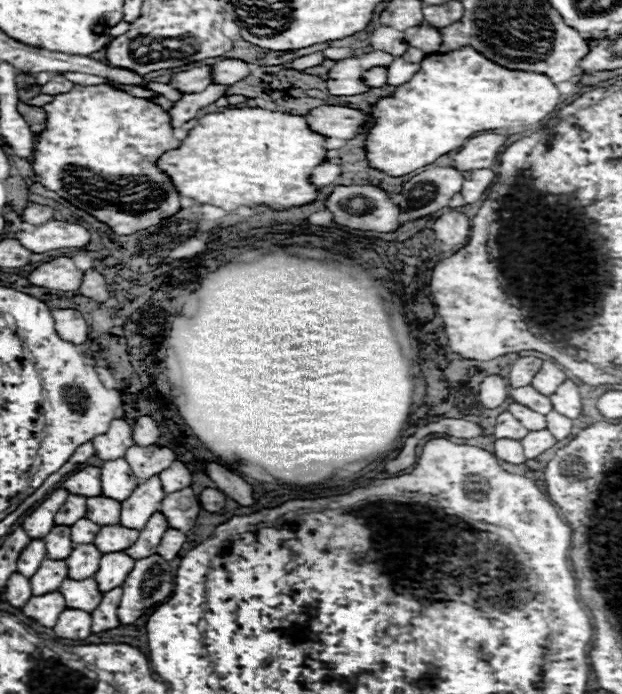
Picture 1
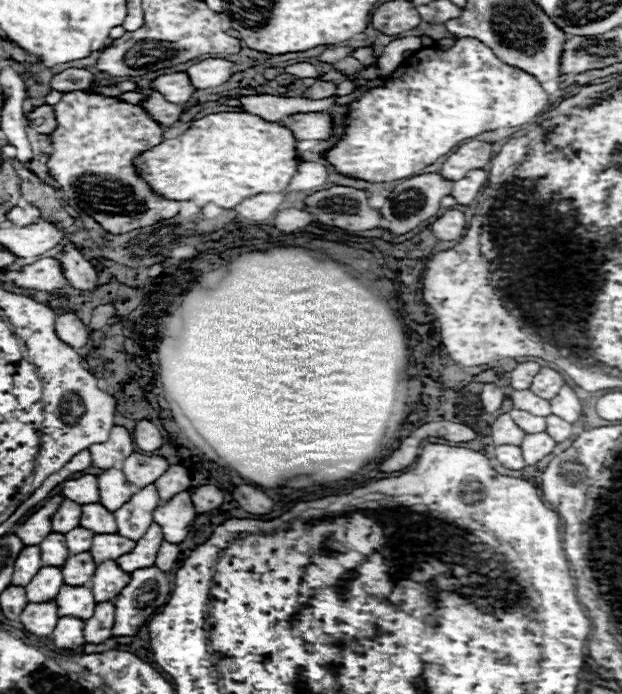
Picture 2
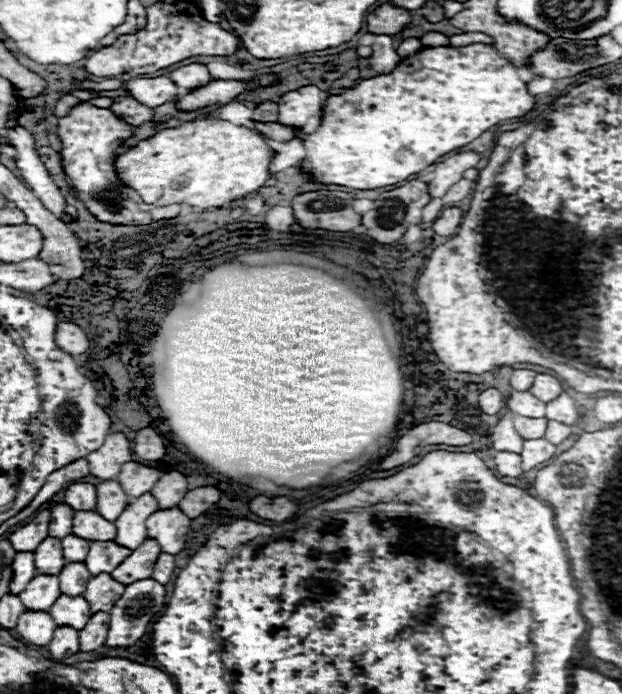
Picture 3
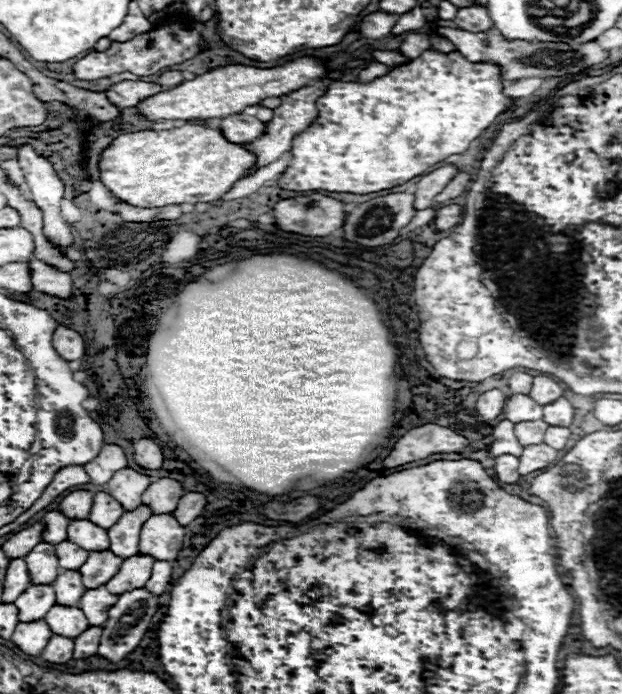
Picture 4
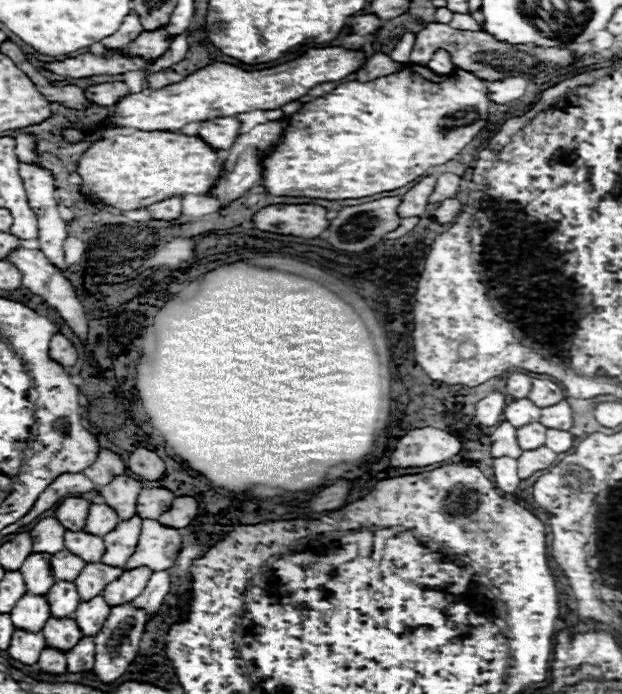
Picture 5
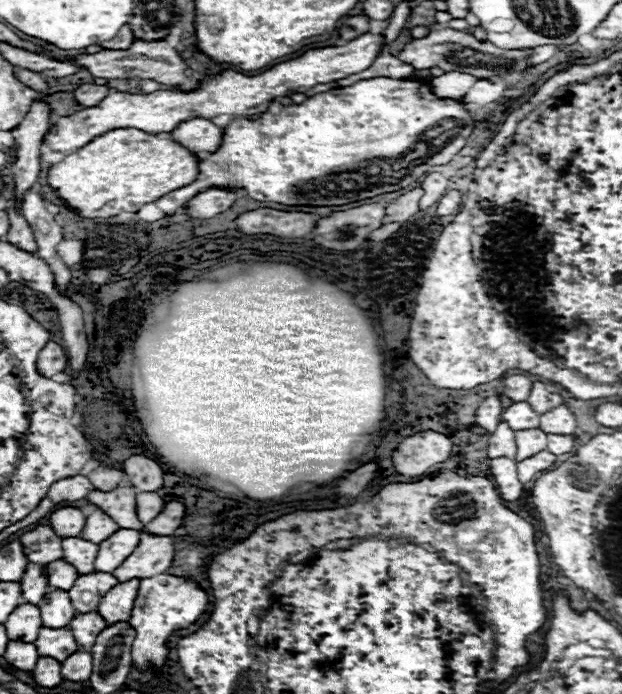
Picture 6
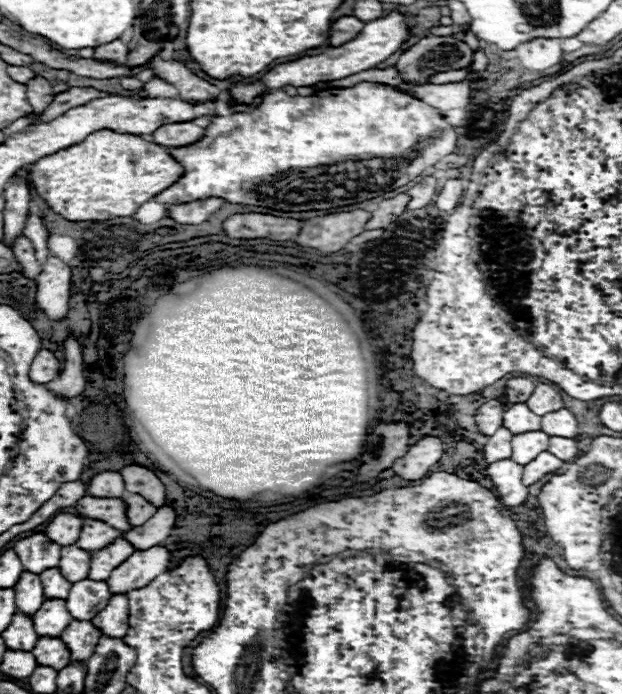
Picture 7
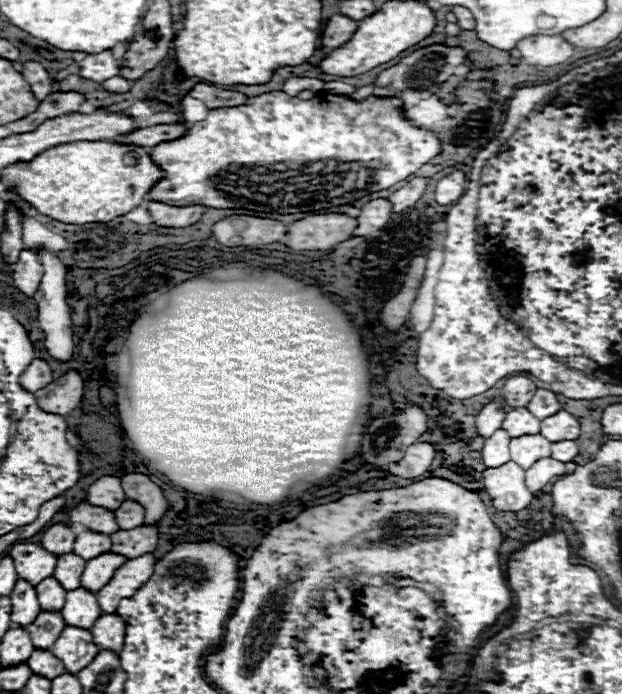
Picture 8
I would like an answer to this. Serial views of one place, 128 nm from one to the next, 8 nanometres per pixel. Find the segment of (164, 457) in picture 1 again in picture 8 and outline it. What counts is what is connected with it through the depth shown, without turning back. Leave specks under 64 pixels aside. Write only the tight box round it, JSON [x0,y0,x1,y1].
[70,502,118,534]

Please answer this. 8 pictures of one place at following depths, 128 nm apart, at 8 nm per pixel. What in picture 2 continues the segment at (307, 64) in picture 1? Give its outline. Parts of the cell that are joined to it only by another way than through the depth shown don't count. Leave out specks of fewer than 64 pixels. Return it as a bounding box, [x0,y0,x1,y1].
[316,46,356,62]

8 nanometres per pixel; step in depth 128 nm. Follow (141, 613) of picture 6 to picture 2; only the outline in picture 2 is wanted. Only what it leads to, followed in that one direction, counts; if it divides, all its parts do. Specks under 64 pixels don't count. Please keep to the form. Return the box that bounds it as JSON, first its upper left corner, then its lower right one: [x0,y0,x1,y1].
[156,540,180,572]

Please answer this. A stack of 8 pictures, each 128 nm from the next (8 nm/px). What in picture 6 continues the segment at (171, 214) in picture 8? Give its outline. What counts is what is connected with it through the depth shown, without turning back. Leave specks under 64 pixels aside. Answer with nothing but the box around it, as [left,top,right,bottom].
[184,188,240,218]

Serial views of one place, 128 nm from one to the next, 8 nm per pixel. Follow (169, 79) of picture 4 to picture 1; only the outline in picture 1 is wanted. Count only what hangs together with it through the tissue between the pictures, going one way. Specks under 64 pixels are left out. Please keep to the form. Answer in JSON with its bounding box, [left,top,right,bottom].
[212,60,250,84]

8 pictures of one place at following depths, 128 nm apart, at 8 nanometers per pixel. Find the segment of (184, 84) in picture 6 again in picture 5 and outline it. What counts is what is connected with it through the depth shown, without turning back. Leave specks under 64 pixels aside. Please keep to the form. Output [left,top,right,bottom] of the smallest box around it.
[122,30,172,62]

